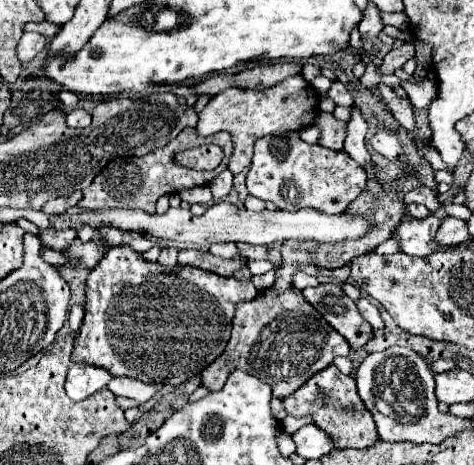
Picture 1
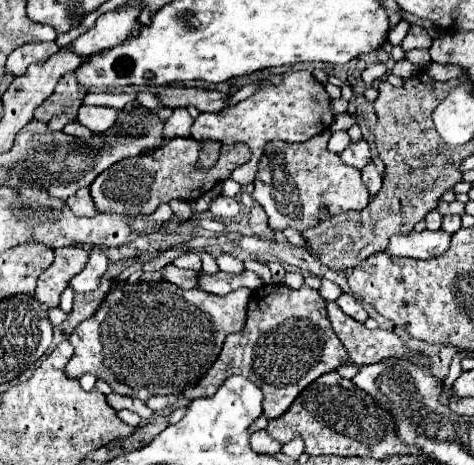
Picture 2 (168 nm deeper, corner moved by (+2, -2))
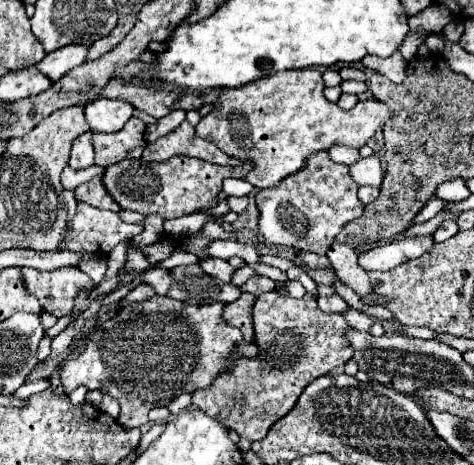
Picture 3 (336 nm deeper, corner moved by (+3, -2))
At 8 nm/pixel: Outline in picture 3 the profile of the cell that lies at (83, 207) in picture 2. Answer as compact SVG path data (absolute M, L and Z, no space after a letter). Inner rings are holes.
M95 176L89 182L81 184L75 190L75 196L77 196L79 202L87 202L87 204L101 208L101 210L113 210L113 212L121 210L119 204L109 196L109 192L105 192L105 188L101 184L101 176Z

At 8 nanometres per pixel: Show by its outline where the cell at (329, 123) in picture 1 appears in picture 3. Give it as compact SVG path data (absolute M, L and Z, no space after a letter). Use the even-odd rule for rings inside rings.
M369 156L359 160L357 164L353 164L351 168L351 176L359 186L381 186L383 182L383 170L379 166L377 156Z

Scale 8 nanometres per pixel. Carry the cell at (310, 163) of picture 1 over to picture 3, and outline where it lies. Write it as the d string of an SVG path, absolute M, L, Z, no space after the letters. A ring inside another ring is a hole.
M319 152L307 160L303 170L283 180L277 188L259 190L259 234L275 246L325 254L337 232L363 214L365 206L357 198L357 190L359 184L349 176L349 168L335 164L327 152Z

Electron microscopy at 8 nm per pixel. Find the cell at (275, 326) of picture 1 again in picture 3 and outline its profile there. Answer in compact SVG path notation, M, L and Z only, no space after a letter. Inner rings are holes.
M265 292L255 300L253 322L261 360L241 360L237 354L233 372L219 376L209 388L193 392L197 408L209 416L217 416L229 430L251 442L267 436L269 428L295 406L309 382L343 366L353 356L353 348L345 340L349 322L341 314L321 312L311 294L295 300L279 292ZM233 400L243 400L243 404L233 404Z

